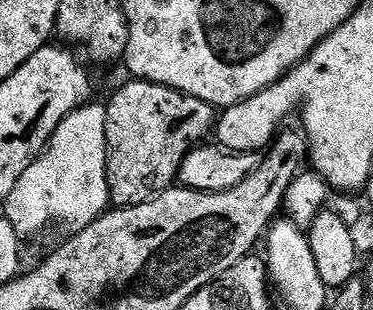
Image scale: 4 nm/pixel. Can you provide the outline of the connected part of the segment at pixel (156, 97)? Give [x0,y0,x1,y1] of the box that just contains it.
[105,78,217,208]

